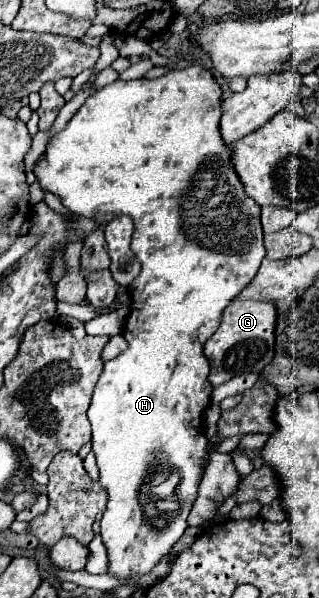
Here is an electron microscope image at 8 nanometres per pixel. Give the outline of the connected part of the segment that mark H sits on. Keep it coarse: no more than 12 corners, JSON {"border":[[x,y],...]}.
{"border":[[203,66],[117,80],[35,166],[135,222],[89,406],[109,576],[187,530],[203,344],[265,256]]}

